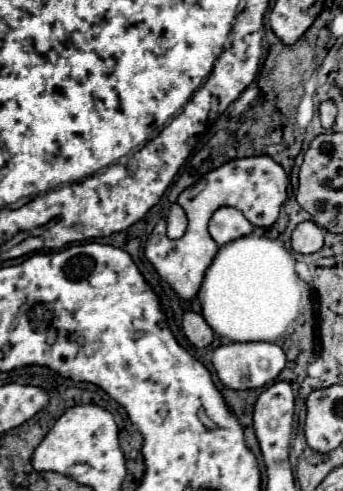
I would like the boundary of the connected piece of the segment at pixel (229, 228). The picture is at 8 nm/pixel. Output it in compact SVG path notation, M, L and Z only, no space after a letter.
M222 206L214 212L208 230L210 230L210 236L216 240L216 244L222 246L236 238L248 236L254 230L254 226L244 218L244 214L240 210Z

